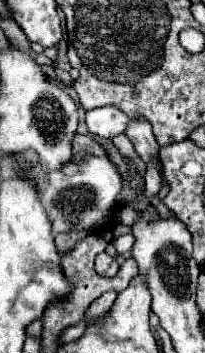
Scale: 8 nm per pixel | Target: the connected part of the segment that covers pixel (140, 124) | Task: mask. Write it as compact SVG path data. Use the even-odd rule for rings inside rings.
M132 119L132 123L128 125L126 129L126 135L128 139L132 141L136 153L140 155L140 159L148 165L150 161L156 161L160 165L160 159L158 159L158 141L154 139L152 135L152 127L150 123L146 123L146 119Z

